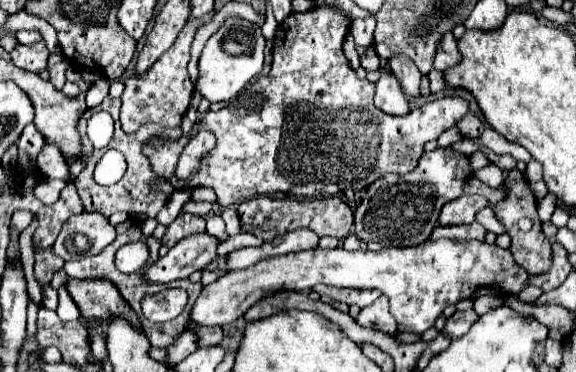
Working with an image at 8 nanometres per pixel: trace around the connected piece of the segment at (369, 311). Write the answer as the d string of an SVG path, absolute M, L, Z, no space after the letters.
M380 297L376 299L372 305L364 307L356 319L356 323L360 327L370 327L370 329L378 329L382 333L388 333L388 335L394 335L398 331L398 323L396 319L390 315L390 309L388 309L388 299L386 297Z

